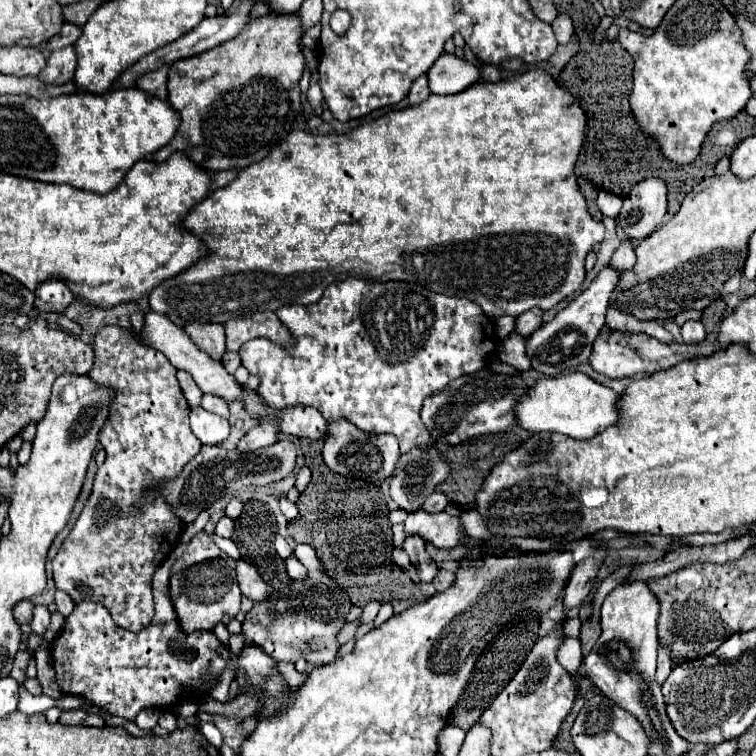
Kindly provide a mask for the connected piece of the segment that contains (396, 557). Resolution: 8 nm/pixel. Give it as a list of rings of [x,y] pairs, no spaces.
[[[394,548],[394,552],[392,552],[392,560],[394,560],[394,564],[396,566],[400,566],[404,572],[410,572],[410,560],[408,560],[408,554],[404,552],[404,548]]]

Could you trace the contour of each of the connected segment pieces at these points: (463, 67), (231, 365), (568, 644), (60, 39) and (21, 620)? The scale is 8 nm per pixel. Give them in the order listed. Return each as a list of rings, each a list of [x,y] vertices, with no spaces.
[[[442,54],[428,70],[428,86],[432,94],[458,94],[480,80],[478,68],[458,56]]]
[[[226,352],[226,354],[222,356],[222,364],[224,364],[224,368],[226,368],[230,374],[234,374],[234,372],[238,370],[238,366],[240,366],[240,356],[238,356],[238,352]]]
[[[564,638],[560,648],[556,650],[556,660],[562,668],[568,672],[574,672],[580,666],[582,650],[580,650],[580,640],[578,638]]]
[[[64,24],[60,34],[54,36],[52,40],[46,42],[46,46],[50,50],[58,50],[58,48],[64,48],[64,46],[72,46],[78,38],[80,38],[80,32],[82,32],[82,26],[76,26],[76,24]]]
[[[22,600],[16,608],[14,608],[14,618],[20,626],[30,626],[32,622],[32,608],[34,604],[30,600]]]

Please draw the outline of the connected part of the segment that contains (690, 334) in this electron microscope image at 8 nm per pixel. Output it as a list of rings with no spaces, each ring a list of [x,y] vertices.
[[[688,320],[682,326],[682,338],[686,344],[700,344],[706,338],[706,330],[700,320]]]

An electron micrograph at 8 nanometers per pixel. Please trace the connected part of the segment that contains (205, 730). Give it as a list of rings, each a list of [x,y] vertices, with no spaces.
[[[202,724],[202,726],[200,726],[200,732],[204,734],[204,738],[206,738],[214,748],[220,748],[220,746],[222,746],[222,734],[220,734],[220,730],[218,730],[214,724]]]

